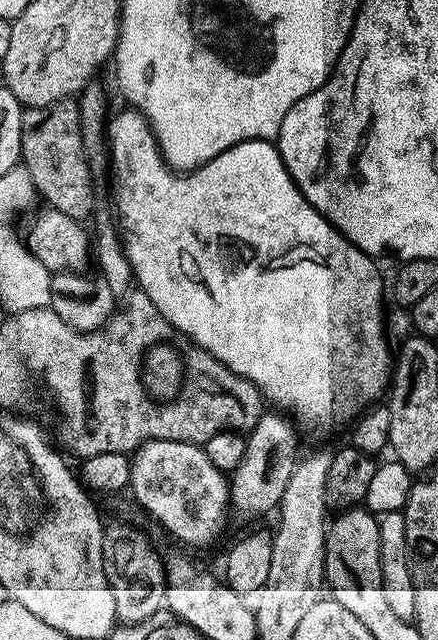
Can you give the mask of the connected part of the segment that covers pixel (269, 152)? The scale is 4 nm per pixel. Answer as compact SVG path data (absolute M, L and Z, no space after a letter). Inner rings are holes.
M132 107L124 108L117 114L114 112L107 121L107 165L111 177L113 173L113 205L117 208L115 224L121 235L121 244L125 246L129 266L133 269L136 288L146 293L163 319L170 321L179 333L203 347L203 351L215 355L215 359L235 371L235 375L252 381L274 410L288 415L302 430L329 429L344 421L352 422L366 407L380 402L391 381L391 349L389 353L389 345L385 342L385 321L381 318L381 273L373 262L376 260L359 246L352 245L323 214L307 203L291 179L276 144L271 141L244 141L215 155L215 159L198 169L182 173L171 171L161 156L161 149L145 116ZM301 373L338 373L341 378L337 385L333 385L329 377L304 377Z

